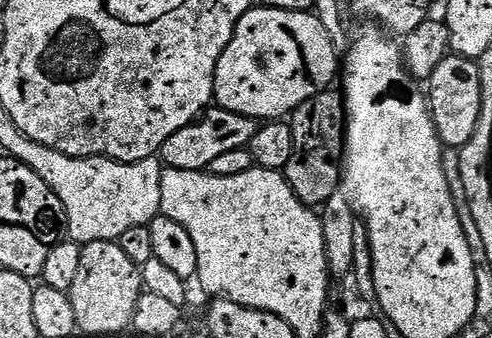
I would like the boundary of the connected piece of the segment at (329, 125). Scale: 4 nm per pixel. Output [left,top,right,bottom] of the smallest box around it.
[284,90,346,209]

